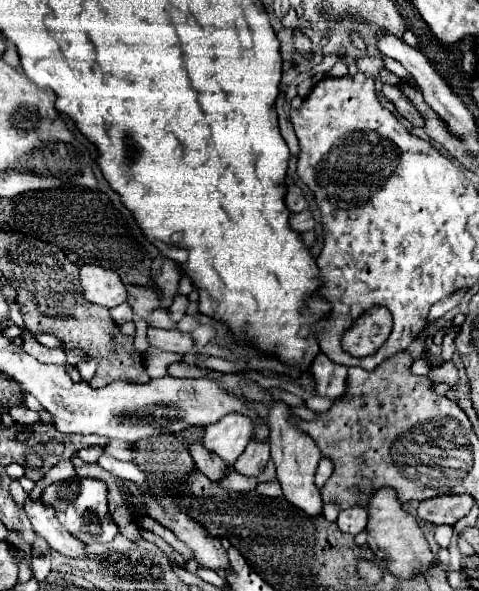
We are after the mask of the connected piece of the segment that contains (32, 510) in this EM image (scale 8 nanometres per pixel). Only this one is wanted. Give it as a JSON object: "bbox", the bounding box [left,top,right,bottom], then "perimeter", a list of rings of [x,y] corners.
{"bbox":[24,498,84,556],"perimeter":[[[26,498],[24,510],[32,522],[34,532],[48,542],[50,548],[62,552],[64,556],[84,556],[84,544],[74,538],[68,530],[60,526],[60,522],[54,516],[54,508],[48,508],[42,498],[30,500]]]}

